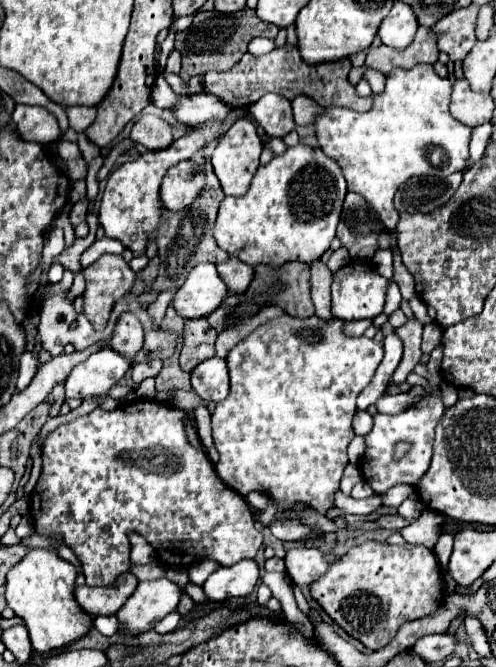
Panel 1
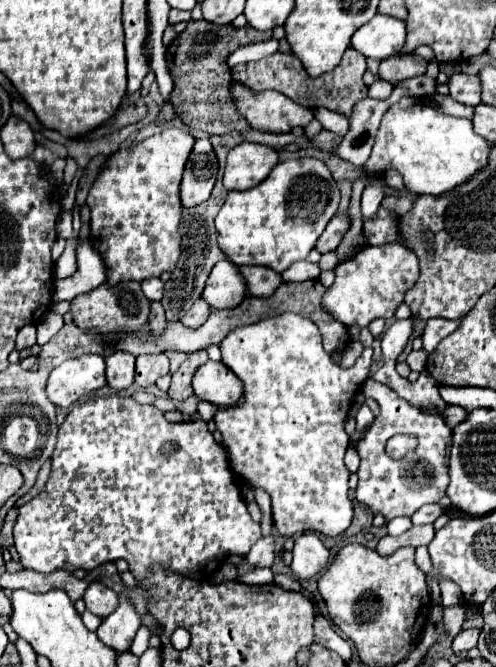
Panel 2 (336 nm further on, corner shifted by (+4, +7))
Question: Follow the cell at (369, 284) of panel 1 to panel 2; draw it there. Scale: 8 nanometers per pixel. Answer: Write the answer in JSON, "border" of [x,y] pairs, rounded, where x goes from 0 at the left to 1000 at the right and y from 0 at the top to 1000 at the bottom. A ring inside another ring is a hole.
{"border":[[[815,366],[734,369],[710,387],[677,399],[677,420],[653,441],[653,462],[694,489],[738,492],[754,477],[794,477],[815,441],[843,420],[843,387]]]}

